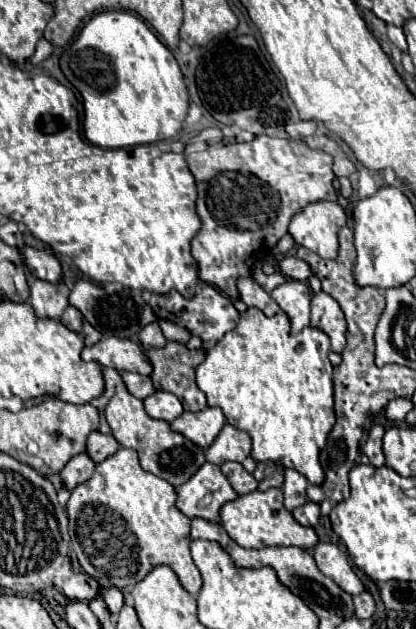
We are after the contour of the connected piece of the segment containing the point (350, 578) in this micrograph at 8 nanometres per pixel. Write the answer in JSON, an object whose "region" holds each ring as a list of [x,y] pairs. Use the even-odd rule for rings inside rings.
{"region":[[[331,542],[317,544],[313,550],[313,558],[315,558],[319,570],[325,576],[329,576],[331,580],[335,580],[351,596],[361,594],[365,590],[363,582],[359,580],[359,576],[349,566],[347,554],[343,550],[339,550],[335,544],[331,544]]]}

